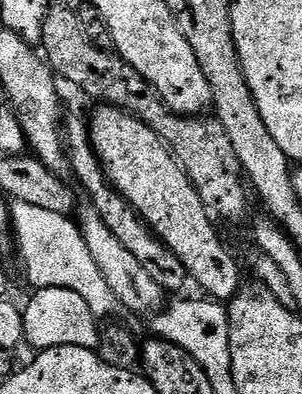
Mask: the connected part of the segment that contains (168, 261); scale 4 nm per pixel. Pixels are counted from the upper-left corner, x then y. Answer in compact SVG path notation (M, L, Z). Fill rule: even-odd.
M72 121L69 125L67 122L66 152L71 172L73 174L76 172L81 187L88 192L87 200L96 208L98 215L102 215L102 223L106 223L106 227L110 227L110 235L115 235L126 247L126 251L130 251L130 255L134 255L134 259L138 259L138 263L142 263L145 271L154 278L154 283L158 283L158 287L162 287L166 291L180 289L184 284L189 284L190 278L183 263L173 255L167 245L151 229L145 226L125 197L112 188L108 176L104 174L104 168L100 165L100 160L96 157L96 151L92 147L90 129L85 122L84 125L80 121Z

